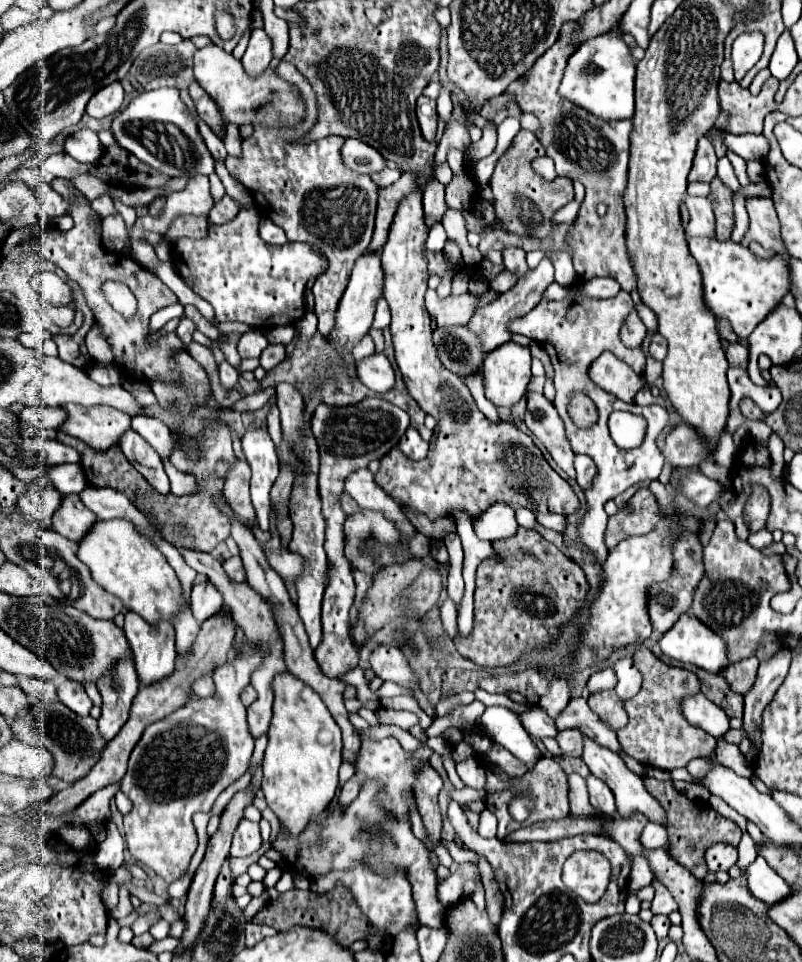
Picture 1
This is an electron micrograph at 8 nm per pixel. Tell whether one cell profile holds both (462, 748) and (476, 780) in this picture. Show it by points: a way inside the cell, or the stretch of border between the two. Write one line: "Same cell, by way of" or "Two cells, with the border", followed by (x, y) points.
Two cells, with the border (455, 764), (458, 764), (459, 762), (462, 762), (466, 759), (470, 759), (470, 757), (476, 756)

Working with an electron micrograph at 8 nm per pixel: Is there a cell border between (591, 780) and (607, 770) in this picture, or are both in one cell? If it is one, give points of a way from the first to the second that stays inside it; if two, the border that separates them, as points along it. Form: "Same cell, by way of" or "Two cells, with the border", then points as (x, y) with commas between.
Two cells, with the border (591, 774), (596, 775), (596, 777), (599, 777), (603, 782), (606, 782), (606, 785), (610, 787), (612, 793), (614, 793), (617, 814)

